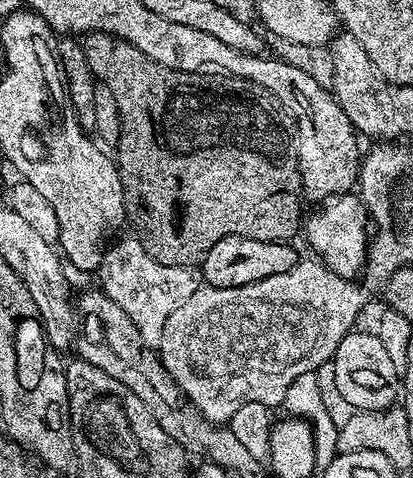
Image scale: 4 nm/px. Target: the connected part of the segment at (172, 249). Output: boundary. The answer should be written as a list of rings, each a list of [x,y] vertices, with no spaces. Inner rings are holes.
[[[88,32],[81,40],[85,50],[85,58],[89,58],[89,70],[93,70],[98,83],[109,86],[113,98],[117,98],[117,110],[121,110],[121,134],[117,145],[117,167],[121,178],[121,190],[123,201],[127,211],[126,223],[131,224],[130,231],[135,239],[141,242],[141,246],[157,262],[165,266],[181,266],[194,269],[202,265],[205,254],[221,238],[226,236],[244,236],[253,238],[257,242],[284,242],[294,241],[294,236],[301,232],[301,221],[304,219],[303,204],[299,199],[304,199],[303,179],[299,169],[299,156],[295,153],[293,143],[293,128],[289,123],[287,111],[279,103],[279,99],[269,90],[265,90],[260,84],[249,82],[240,76],[229,76],[226,72],[182,72],[161,66],[153,62],[137,46],[125,42],[116,36],[110,36],[104,32]]]

